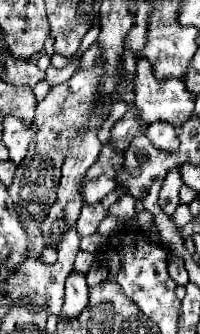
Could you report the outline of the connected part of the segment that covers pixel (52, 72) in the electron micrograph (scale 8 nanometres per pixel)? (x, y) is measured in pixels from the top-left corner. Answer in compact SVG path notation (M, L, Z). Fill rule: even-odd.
M75 58L63 69L58 69L53 66L49 66L47 69L47 82L50 86L55 86L66 82L73 76L73 74L79 69L79 58Z

